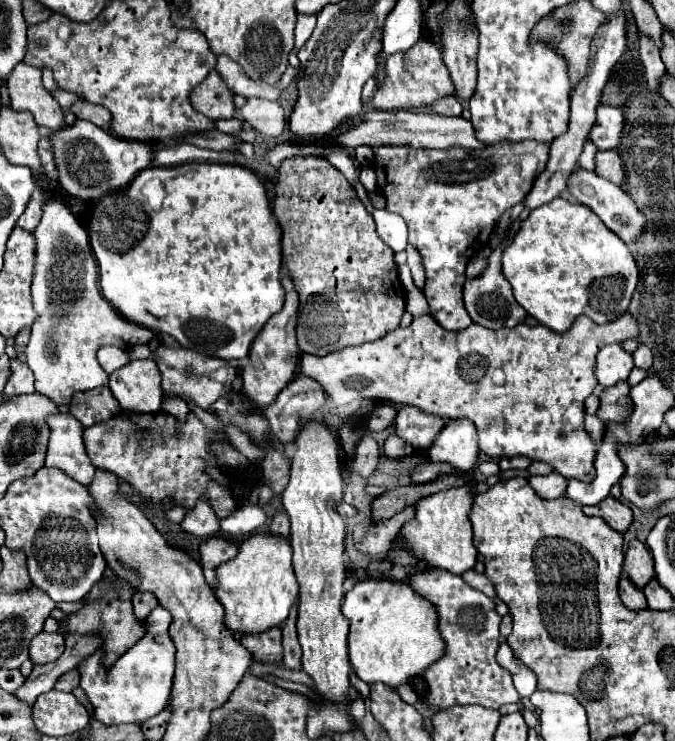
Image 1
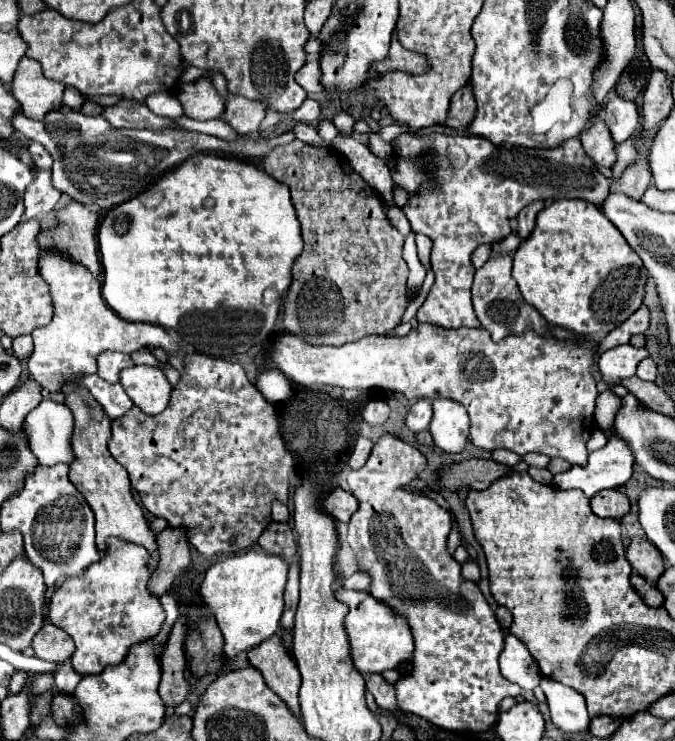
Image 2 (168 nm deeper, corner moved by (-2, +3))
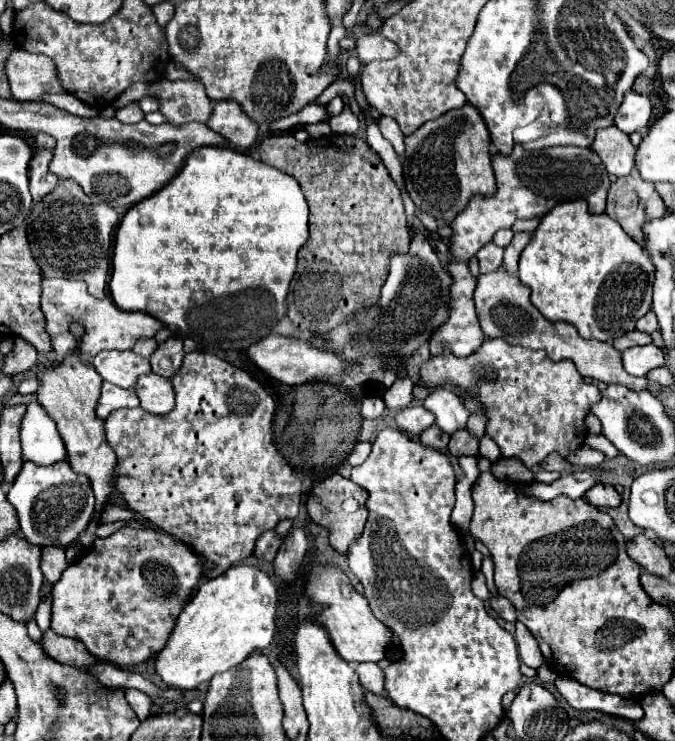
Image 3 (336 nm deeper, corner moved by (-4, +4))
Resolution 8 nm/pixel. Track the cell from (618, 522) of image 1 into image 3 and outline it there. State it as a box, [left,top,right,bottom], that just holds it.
[586,483,622,507]

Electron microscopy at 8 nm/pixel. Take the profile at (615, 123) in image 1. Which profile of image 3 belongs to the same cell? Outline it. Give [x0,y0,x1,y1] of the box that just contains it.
[614,91,652,135]

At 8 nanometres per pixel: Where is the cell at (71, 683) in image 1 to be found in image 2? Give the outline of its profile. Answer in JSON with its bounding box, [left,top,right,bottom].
[50,538,164,676]

